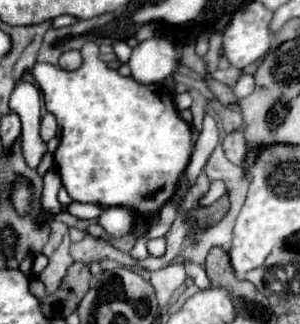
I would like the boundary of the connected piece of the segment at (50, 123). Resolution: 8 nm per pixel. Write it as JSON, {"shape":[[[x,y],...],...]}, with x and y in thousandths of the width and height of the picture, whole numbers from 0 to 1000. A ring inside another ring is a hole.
{"shape":[[[143,358],[137,364],[137,426],[150,438],[163,438],[197,401],[197,383],[190,383],[190,364],[183,358]]]}

